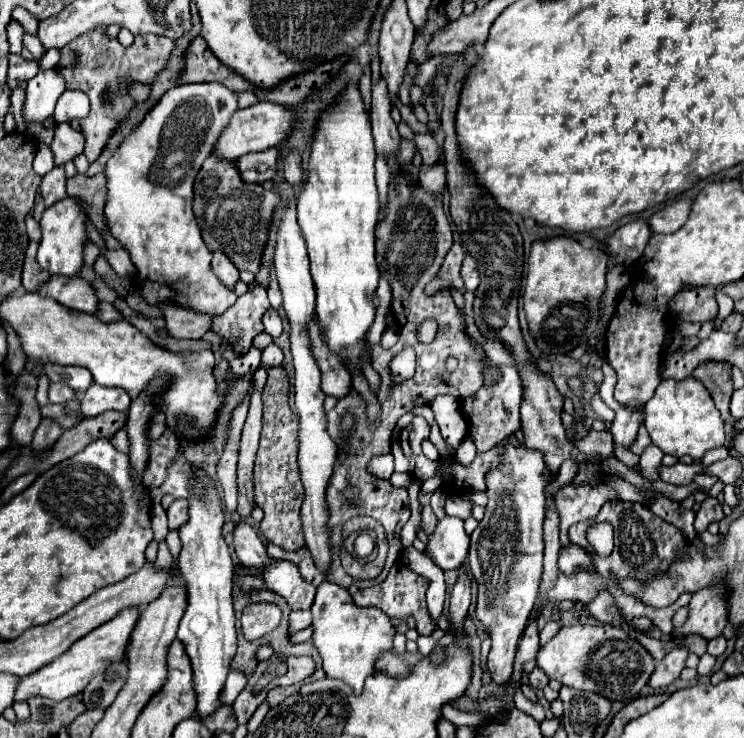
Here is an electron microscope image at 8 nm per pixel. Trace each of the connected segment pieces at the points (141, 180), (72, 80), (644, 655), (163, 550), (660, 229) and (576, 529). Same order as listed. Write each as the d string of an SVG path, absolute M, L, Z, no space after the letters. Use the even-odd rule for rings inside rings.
M180 84L162 96L162 100L146 114L142 124L124 138L116 154L106 164L108 198L104 206L104 216L110 234L130 254L130 260L136 266L136 282L140 286L142 298L150 306L176 304L198 314L220 316L238 298L234 290L228 290L212 272L212 252L206 248L196 218L192 214L192 184L196 172L210 156L214 142L218 140L222 128L228 124L236 108L236 92L226 88L224 84Z
M96 28L96 32L88 32L84 36L88 36L88 40L74 40L72 48L66 48L66 60L60 60L58 68L64 68L62 76L66 80L66 90L80 90L90 98L90 114L80 120L80 132L86 138L84 154L88 162L94 162L106 146L108 138L128 120L130 110L136 106L128 94L128 84L152 84L156 76L166 68L176 44L166 36L147 33L136 35L134 42L124 48L116 38L106 36L106 28ZM72 52L78 52L80 56L76 68L70 66Z
M586 624L586 626L568 626L562 628L548 644L538 650L538 666L564 686L596 692L612 702L634 700L640 690L648 684L656 662L650 652L636 642L622 628L608 624Z
M160 542L160 546L158 546L158 558L154 562L154 568L156 570L170 570L172 564L174 564L174 558L172 558L166 542Z
M678 200L674 204L668 204L666 208L658 210L650 218L650 230L654 234L674 234L678 228L682 228L690 216L692 202L690 200Z
M580 522L580 524L576 524L576 526L570 528L570 540L572 540L572 542L578 542L582 548L588 546L586 528L588 528L588 522Z

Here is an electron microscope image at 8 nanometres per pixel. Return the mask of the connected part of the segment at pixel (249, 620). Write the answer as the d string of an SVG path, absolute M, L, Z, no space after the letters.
M250 604L242 614L242 632L248 640L270 634L280 624L282 612L276 604Z

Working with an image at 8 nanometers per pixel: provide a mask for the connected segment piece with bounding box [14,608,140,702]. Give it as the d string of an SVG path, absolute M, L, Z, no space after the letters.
M126 608L122 610L114 620L102 624L100 628L92 630L90 634L86 634L84 638L80 638L76 644L72 644L62 656L58 656L54 662L46 664L44 668L32 672L26 678L18 680L18 688L14 694L14 702L26 702L32 696L44 696L50 698L54 702L60 702L64 698L76 696L78 692L82 692L86 688L86 684L100 672L104 672L108 668L108 664L112 662L122 662L124 654L126 654L126 644L130 640L130 634L138 622L140 610L138 608Z

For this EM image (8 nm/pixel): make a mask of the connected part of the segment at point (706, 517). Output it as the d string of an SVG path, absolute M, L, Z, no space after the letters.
M708 496L708 498L702 502L702 506L700 506L698 514L696 514L694 528L696 528L696 532L704 532L704 530L708 528L708 524L712 524L712 522L720 522L722 518L724 518L724 514L722 514L722 506L720 506L720 502L718 502L716 498Z

